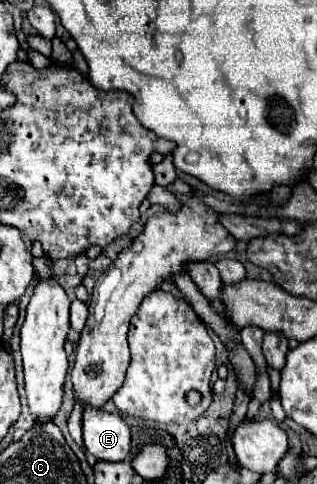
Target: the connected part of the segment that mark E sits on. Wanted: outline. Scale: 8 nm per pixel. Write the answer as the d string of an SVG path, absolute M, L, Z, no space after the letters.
M86 407L82 431L86 449L98 461L124 461L130 455L130 427L118 413Z

